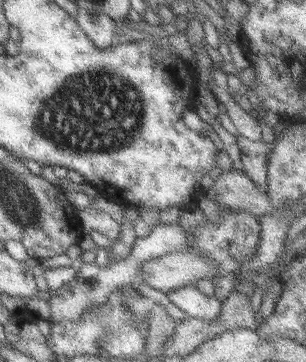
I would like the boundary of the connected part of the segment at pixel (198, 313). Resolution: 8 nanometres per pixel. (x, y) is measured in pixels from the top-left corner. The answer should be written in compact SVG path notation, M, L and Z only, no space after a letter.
M193 286L168 293L167 297L187 316L207 322L217 320L223 310L223 303L217 297L207 297Z

